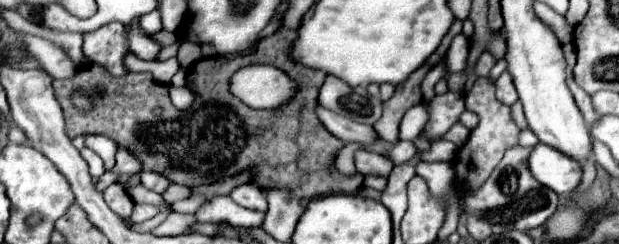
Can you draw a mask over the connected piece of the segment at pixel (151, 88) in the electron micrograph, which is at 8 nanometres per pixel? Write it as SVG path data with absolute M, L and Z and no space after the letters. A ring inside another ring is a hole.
M280 31L280 35L274 33L268 39L262 39L254 53L232 59L200 59L190 79L190 87L200 87L200 91L196 103L188 111L176 109L168 97L168 87L156 83L150 73L128 73L124 77L114 77L96 63L84 71L78 71L76 79L54 81L54 95L64 111L68 135L108 135L120 147L136 151L144 163L144 169L160 171L172 183L180 183L190 189L254 167L254 181L260 183L260 187L288 187L304 201L326 193L358 193L364 177L360 173L354 177L338 173L334 167L334 157L344 143L332 137L326 127L318 123L314 113L318 91L326 79L326 73L304 67L290 57L296 37L298 35L294 35L294 31ZM260 63L288 73L288 77L298 85L296 95L280 109L250 109L230 93L230 77L242 67ZM68 87L104 87L106 93L98 99L92 97L90 111L78 111L68 95Z

